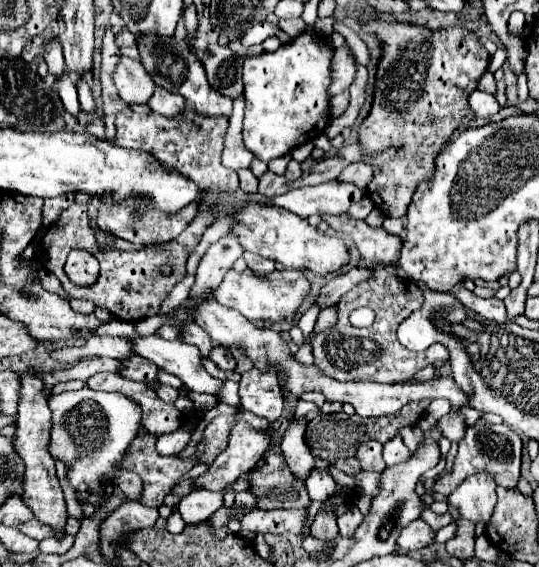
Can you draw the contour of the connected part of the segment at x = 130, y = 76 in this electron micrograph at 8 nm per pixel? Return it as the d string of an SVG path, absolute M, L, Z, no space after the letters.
M122 56L116 72L114 72L114 84L118 88L118 94L128 104L146 104L152 96L152 80L146 70L142 70L142 64Z

